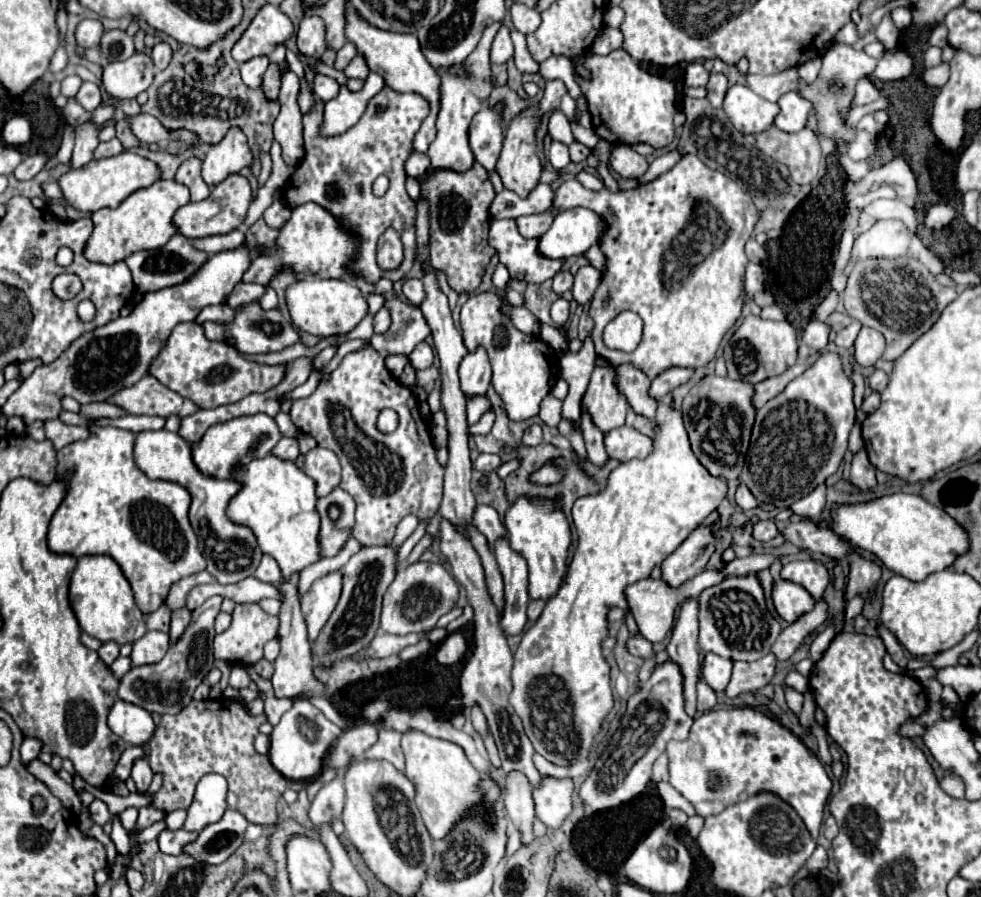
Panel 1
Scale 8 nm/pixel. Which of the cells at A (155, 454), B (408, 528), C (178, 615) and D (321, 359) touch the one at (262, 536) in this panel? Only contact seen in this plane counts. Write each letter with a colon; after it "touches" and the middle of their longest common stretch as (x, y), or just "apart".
A: touches (240, 524)
B: apart
C: apart
D: apart

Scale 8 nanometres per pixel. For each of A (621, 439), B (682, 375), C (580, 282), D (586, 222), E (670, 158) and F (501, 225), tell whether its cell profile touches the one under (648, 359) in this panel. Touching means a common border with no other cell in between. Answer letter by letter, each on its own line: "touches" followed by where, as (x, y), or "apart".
A: apart
B: touches (672, 366)
C: touches (596, 288)
D: touches (572, 208)
E: touches (663, 173)
F: touches (521, 233)

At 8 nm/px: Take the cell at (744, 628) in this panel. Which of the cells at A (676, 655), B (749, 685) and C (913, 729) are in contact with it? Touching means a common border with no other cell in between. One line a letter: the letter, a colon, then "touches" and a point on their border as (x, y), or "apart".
A: touches (698, 623)
B: touches (752, 660)
C: apart

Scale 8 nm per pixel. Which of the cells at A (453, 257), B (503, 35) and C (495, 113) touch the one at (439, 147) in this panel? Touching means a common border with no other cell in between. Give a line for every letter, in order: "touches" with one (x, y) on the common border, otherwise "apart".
A: touches (453, 169)
B: touches (492, 42)
C: touches (468, 132)

